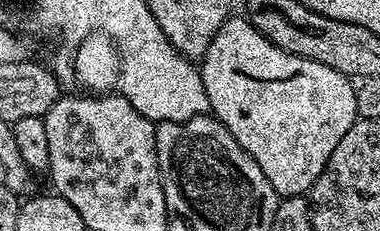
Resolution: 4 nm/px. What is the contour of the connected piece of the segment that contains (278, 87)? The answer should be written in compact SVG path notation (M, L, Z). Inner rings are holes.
M230 16L226 18L223 25L219 28L219 32L215 32L215 36L211 40L211 44L207 48L204 58L200 59L199 69L201 79L203 80L203 88L207 92L209 109L212 117L224 124L231 132L231 136L235 136L238 144L253 157L255 164L259 164L259 168L263 168L263 176L267 176L269 183L277 189L278 195L304 195L313 189L315 180L321 175L325 165L329 163L331 152L335 152L335 144L339 144L339 140L343 140L343 136L347 136L347 132L351 129L354 122L358 121L357 92L354 83L346 78L344 74L335 72L335 68L327 68L327 64L319 64L315 60L307 60L303 56L292 54L291 52L283 52L283 48L271 44L271 40L267 40L267 36L263 36L256 30L249 23L248 17L240 17Z

